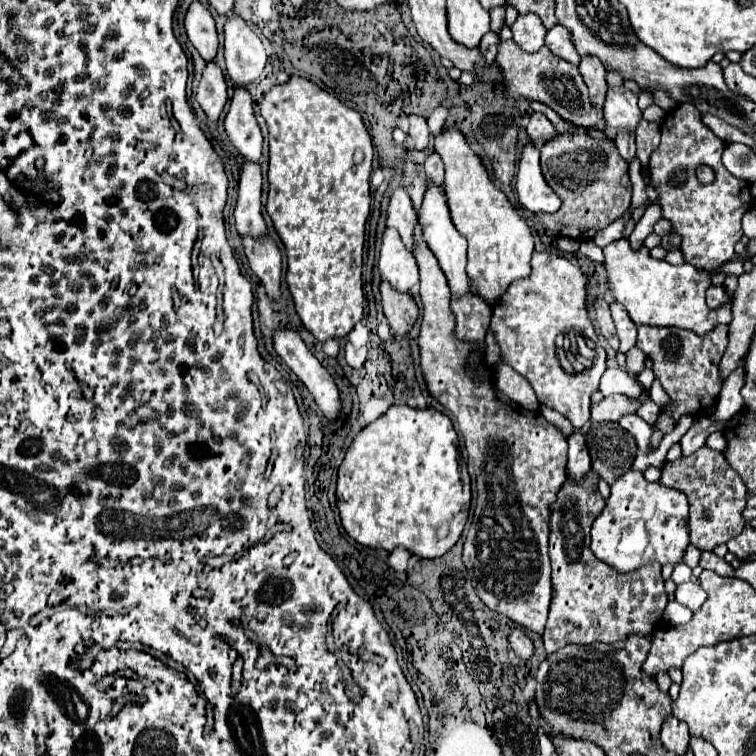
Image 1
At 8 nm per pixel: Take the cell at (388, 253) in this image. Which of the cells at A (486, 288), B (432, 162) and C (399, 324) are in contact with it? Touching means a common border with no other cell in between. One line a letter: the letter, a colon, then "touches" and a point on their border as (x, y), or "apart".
A: apart
B: apart
C: touches (393, 286)

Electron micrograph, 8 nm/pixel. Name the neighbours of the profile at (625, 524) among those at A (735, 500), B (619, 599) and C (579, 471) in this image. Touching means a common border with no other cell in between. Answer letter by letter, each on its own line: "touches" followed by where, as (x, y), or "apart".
A: touches (688, 506)
B: touches (604, 561)
C: apart

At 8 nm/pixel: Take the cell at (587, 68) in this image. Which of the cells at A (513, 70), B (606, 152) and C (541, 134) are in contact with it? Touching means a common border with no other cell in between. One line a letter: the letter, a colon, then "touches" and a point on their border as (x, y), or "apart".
A: touches (587, 90)
B: apart
C: apart

